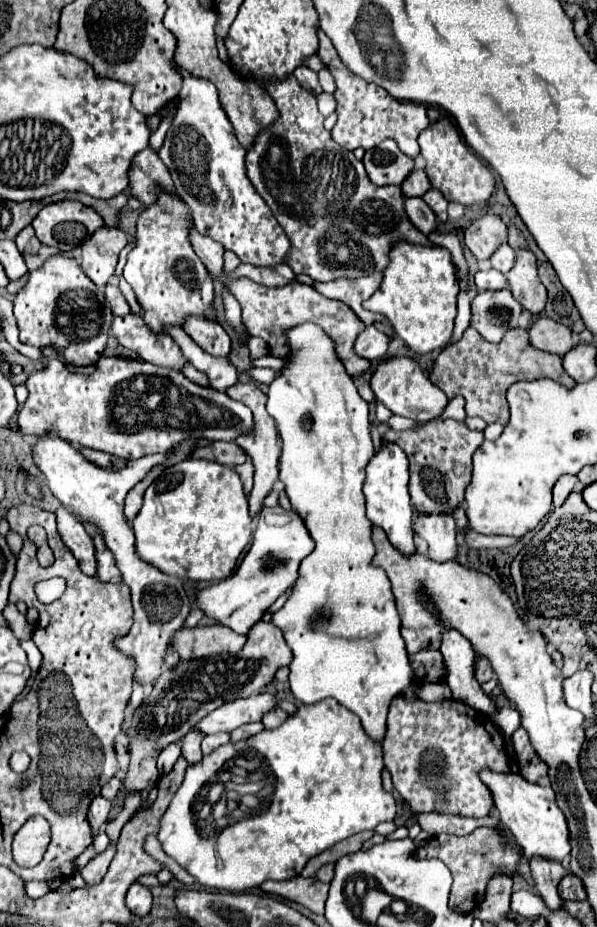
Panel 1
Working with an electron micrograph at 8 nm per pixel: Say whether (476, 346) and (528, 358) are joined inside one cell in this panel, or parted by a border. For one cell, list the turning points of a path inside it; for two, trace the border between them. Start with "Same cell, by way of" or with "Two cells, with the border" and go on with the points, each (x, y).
Same cell, by way of (494, 351), (506, 364)

